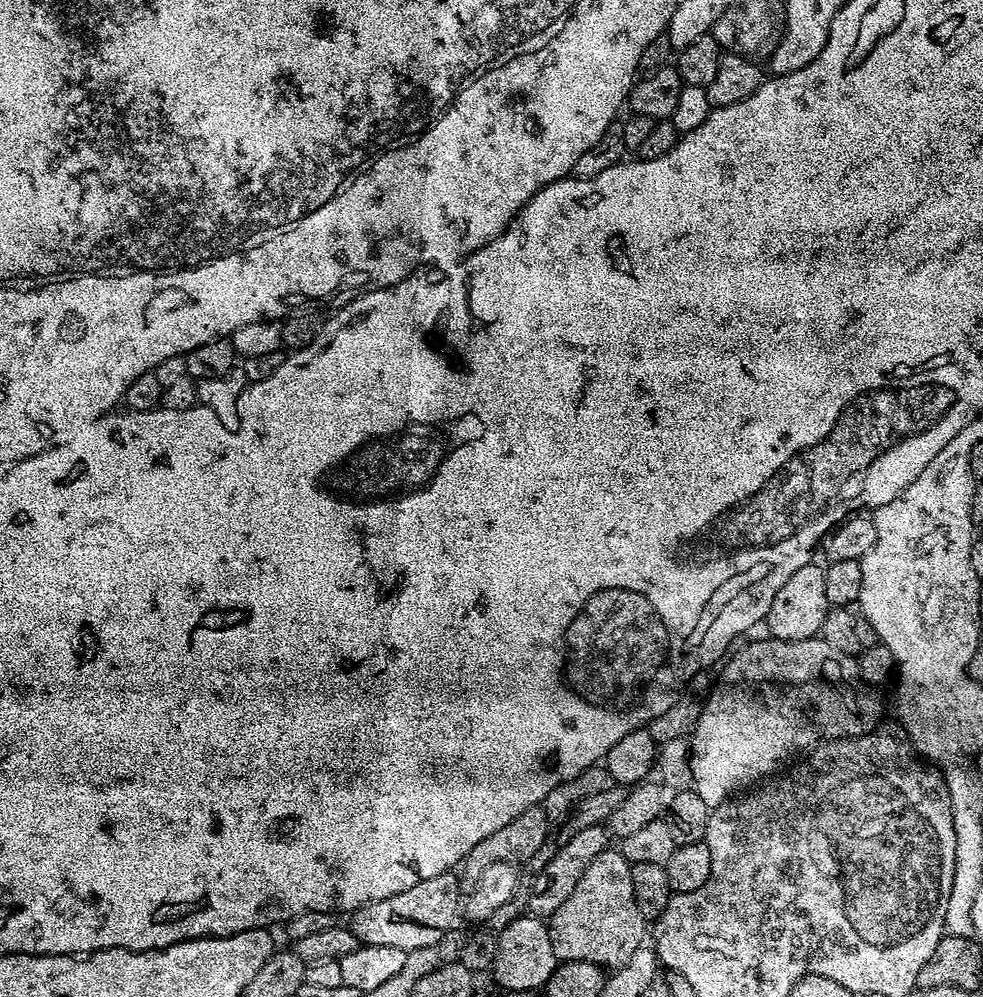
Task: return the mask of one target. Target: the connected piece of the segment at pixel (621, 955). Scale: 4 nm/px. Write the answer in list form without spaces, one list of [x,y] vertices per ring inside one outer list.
[[[606,850],[586,866],[586,870],[574,886],[572,893],[562,906],[547,921],[550,942],[554,946],[557,961],[590,962],[599,964],[605,970],[615,970],[630,962],[633,954],[642,947],[644,940],[644,927],[646,921],[638,910],[638,902],[634,902],[634,882],[630,882],[632,865],[619,850]]]

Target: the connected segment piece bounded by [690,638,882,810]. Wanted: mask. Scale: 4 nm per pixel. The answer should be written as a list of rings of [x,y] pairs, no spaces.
[[[813,638],[811,640],[778,640],[770,639],[762,642],[754,642],[748,644],[745,648],[733,651],[730,659],[723,665],[724,673],[720,676],[720,685],[711,689],[710,695],[704,700],[704,709],[698,718],[698,726],[692,731],[690,743],[692,745],[692,786],[691,791],[698,794],[698,798],[702,798],[702,802],[706,802],[709,810],[716,808],[724,803],[725,800],[735,797],[737,794],[743,793],[745,790],[751,789],[753,786],[759,785],[776,767],[779,766],[780,760],[784,760],[799,744],[813,743],[812,736],[808,733],[808,724],[804,721],[804,700],[808,703],[808,708],[812,711],[812,720],[825,733],[828,738],[843,738],[845,736],[864,736],[871,732],[873,728],[881,723],[880,717],[880,700],[875,696],[873,685],[865,680],[860,673],[860,666],[855,655],[848,655],[839,652],[833,646],[830,646],[821,638]]]

